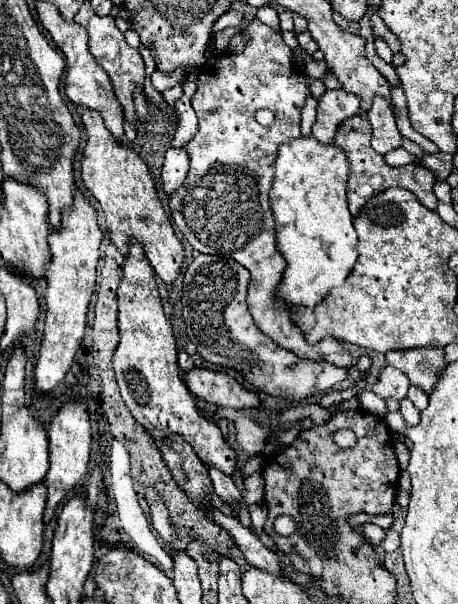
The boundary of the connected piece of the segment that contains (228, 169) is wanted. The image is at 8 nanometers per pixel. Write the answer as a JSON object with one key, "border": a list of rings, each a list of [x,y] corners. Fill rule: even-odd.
{"border":[[[258,19],[250,21],[250,25],[242,33],[246,35],[246,47],[242,53],[214,55],[206,61],[206,65],[200,71],[198,91],[192,97],[192,107],[198,117],[198,133],[184,147],[190,155],[190,171],[184,185],[178,191],[174,191],[168,199],[170,215],[176,227],[182,231],[182,235],[196,251],[230,257],[250,271],[252,281],[256,283],[248,285],[248,309],[258,329],[262,329],[262,333],[266,333],[278,345],[290,349],[302,359],[326,361],[350,369],[354,365],[354,357],[350,351],[342,347],[340,341],[336,341],[334,337],[326,337],[316,345],[308,345],[304,341],[304,333],[290,319],[288,307],[282,305],[280,301],[274,301],[274,289],[280,283],[280,277],[286,269],[286,261],[282,255],[278,255],[276,249],[276,231],[274,231],[274,217],[268,201],[268,191],[274,177],[274,161],[278,155],[278,147],[300,135],[300,111],[310,95],[310,79],[308,75],[296,75],[296,67],[292,63],[292,51],[282,41],[280,33],[276,33],[274,29],[270,29]],[[258,109],[274,111],[276,123],[270,127],[262,127],[260,123],[256,123],[254,113]]]}

